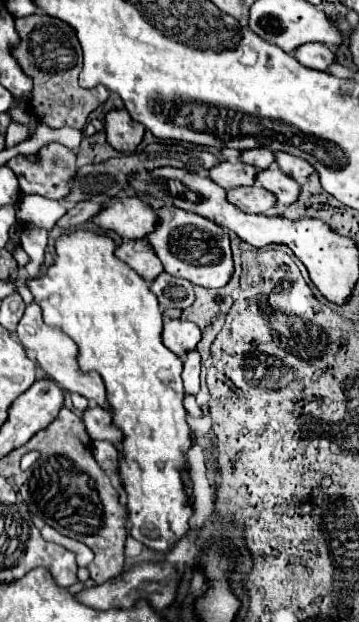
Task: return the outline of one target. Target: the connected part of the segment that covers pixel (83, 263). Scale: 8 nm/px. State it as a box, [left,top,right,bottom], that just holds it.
[25,231,195,553]

